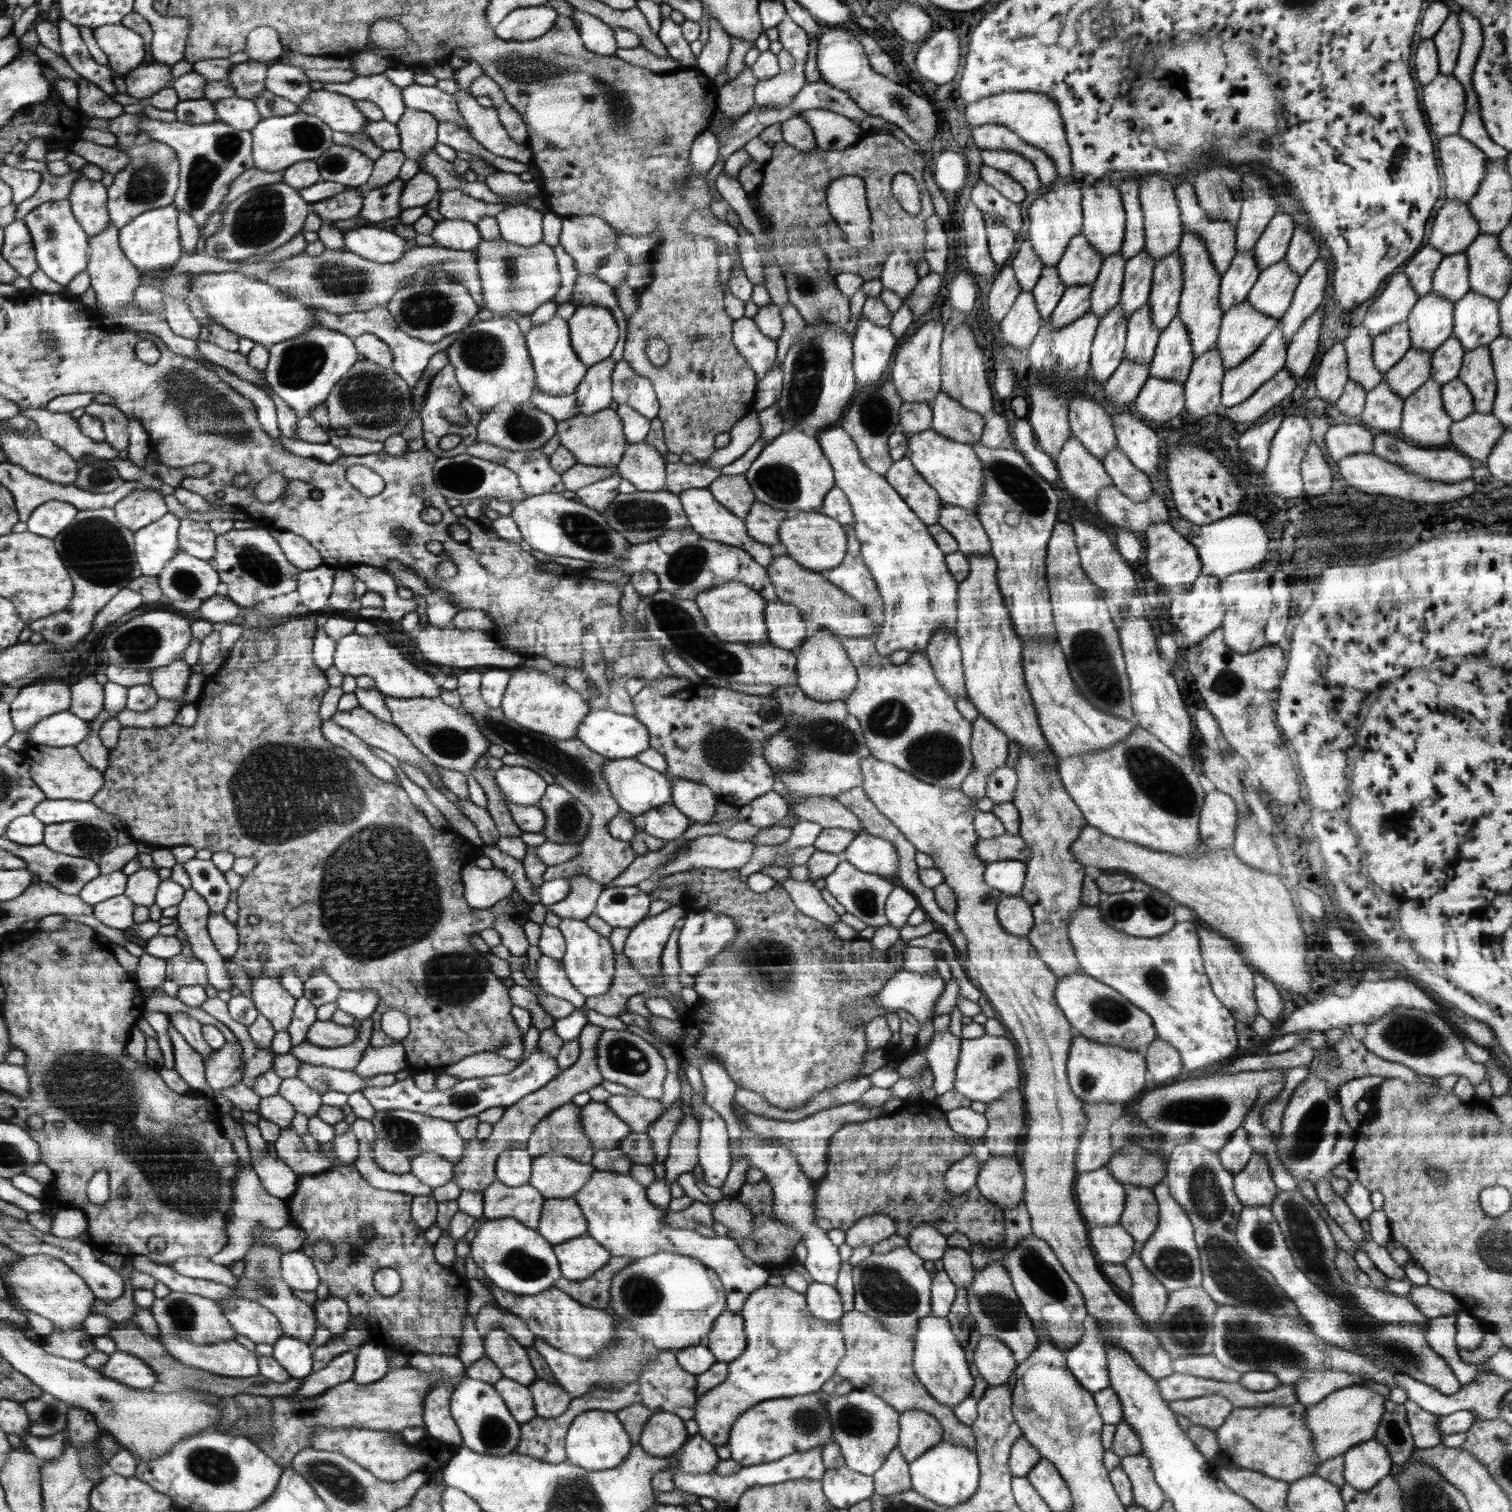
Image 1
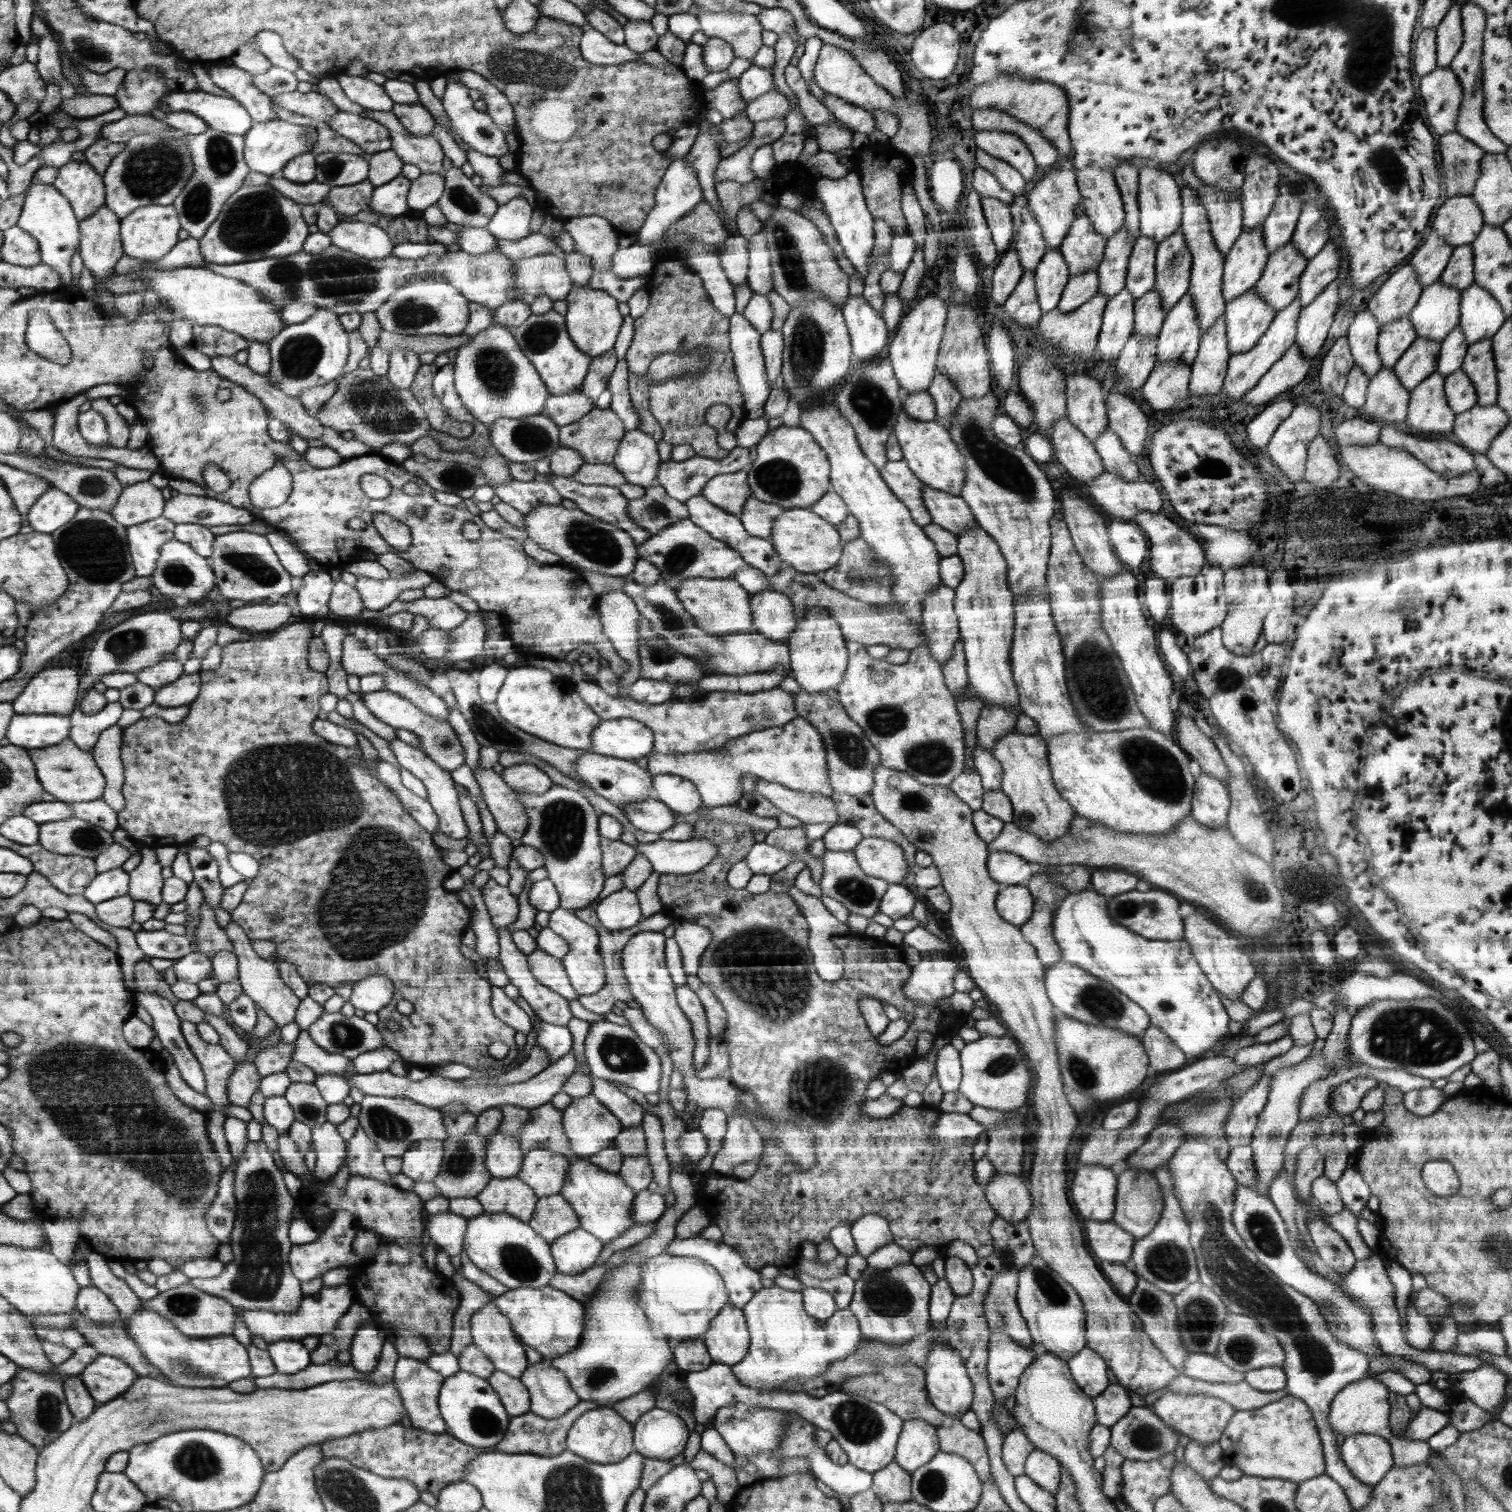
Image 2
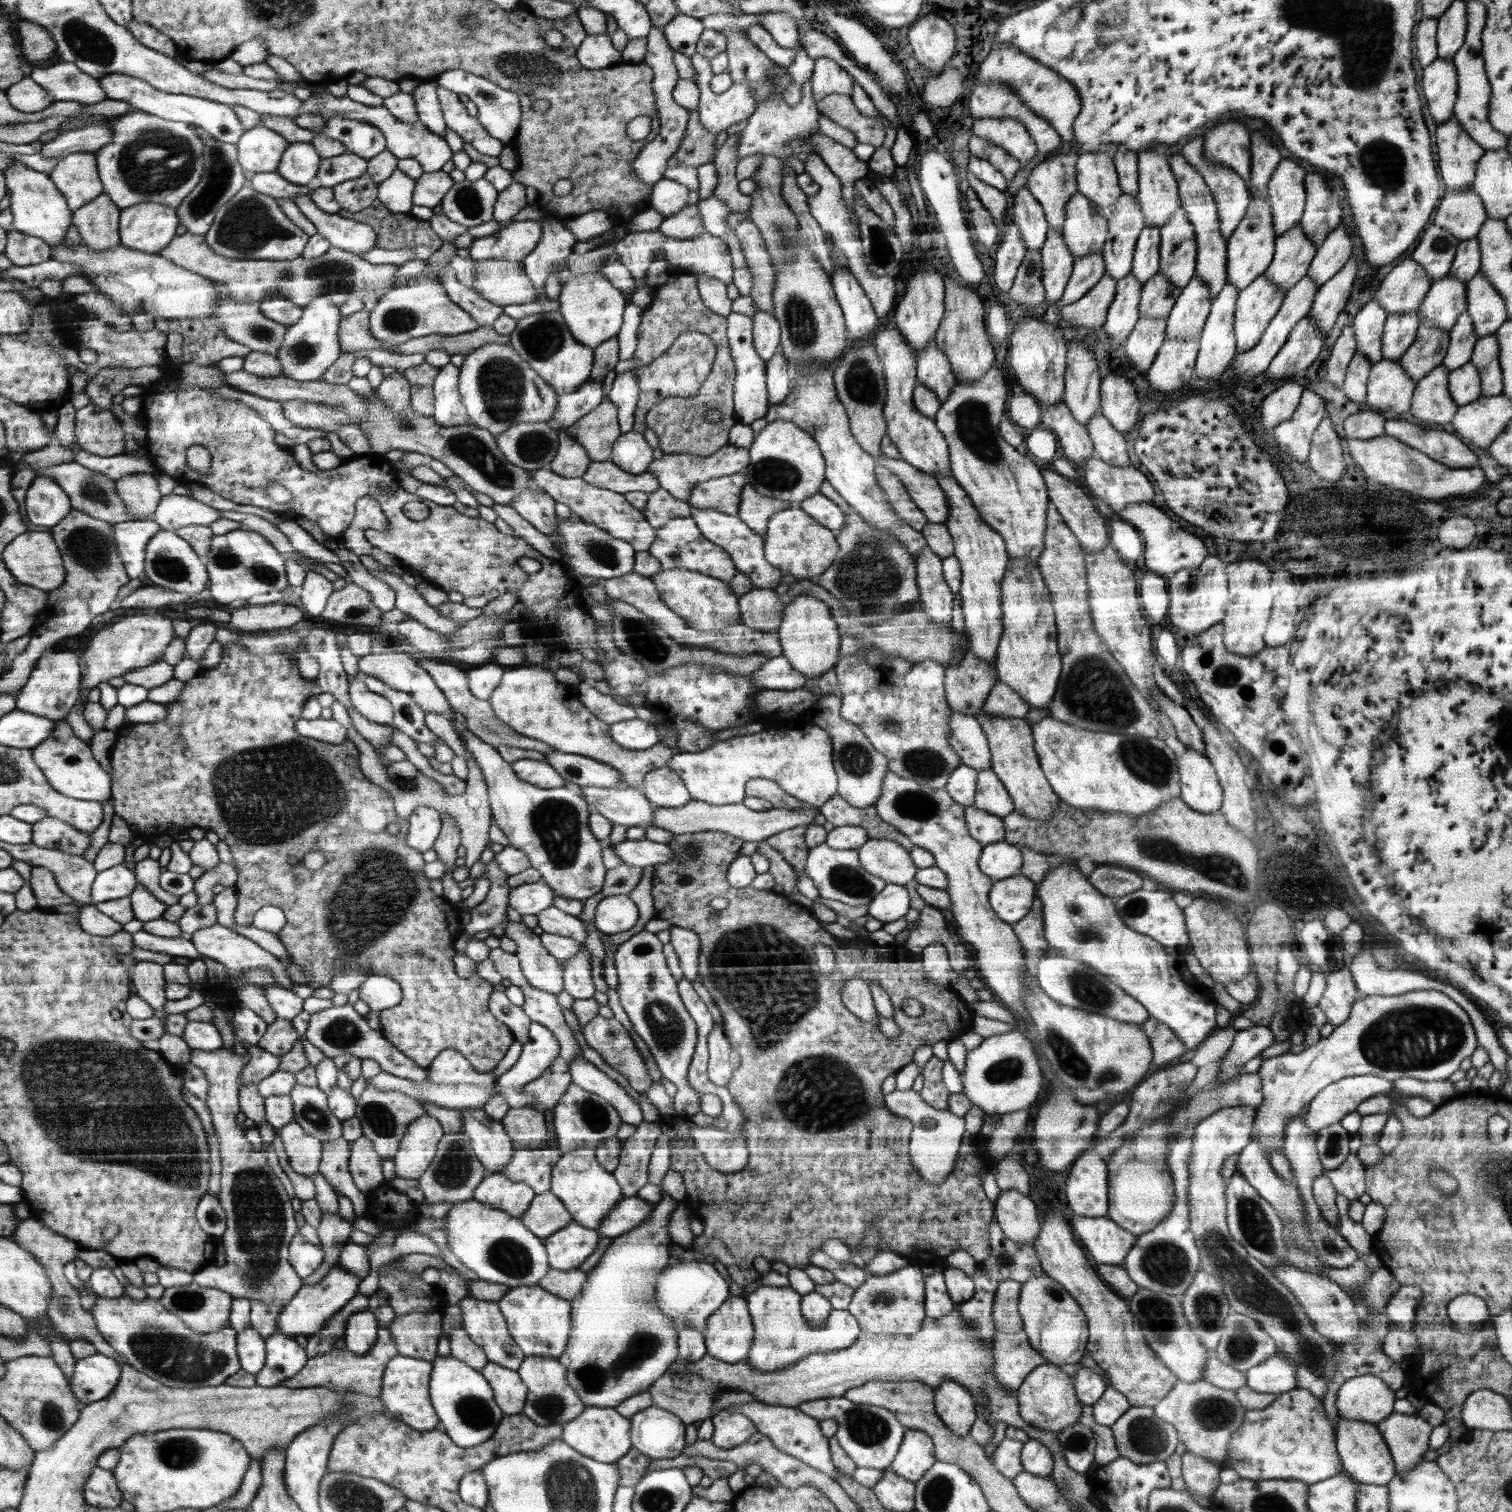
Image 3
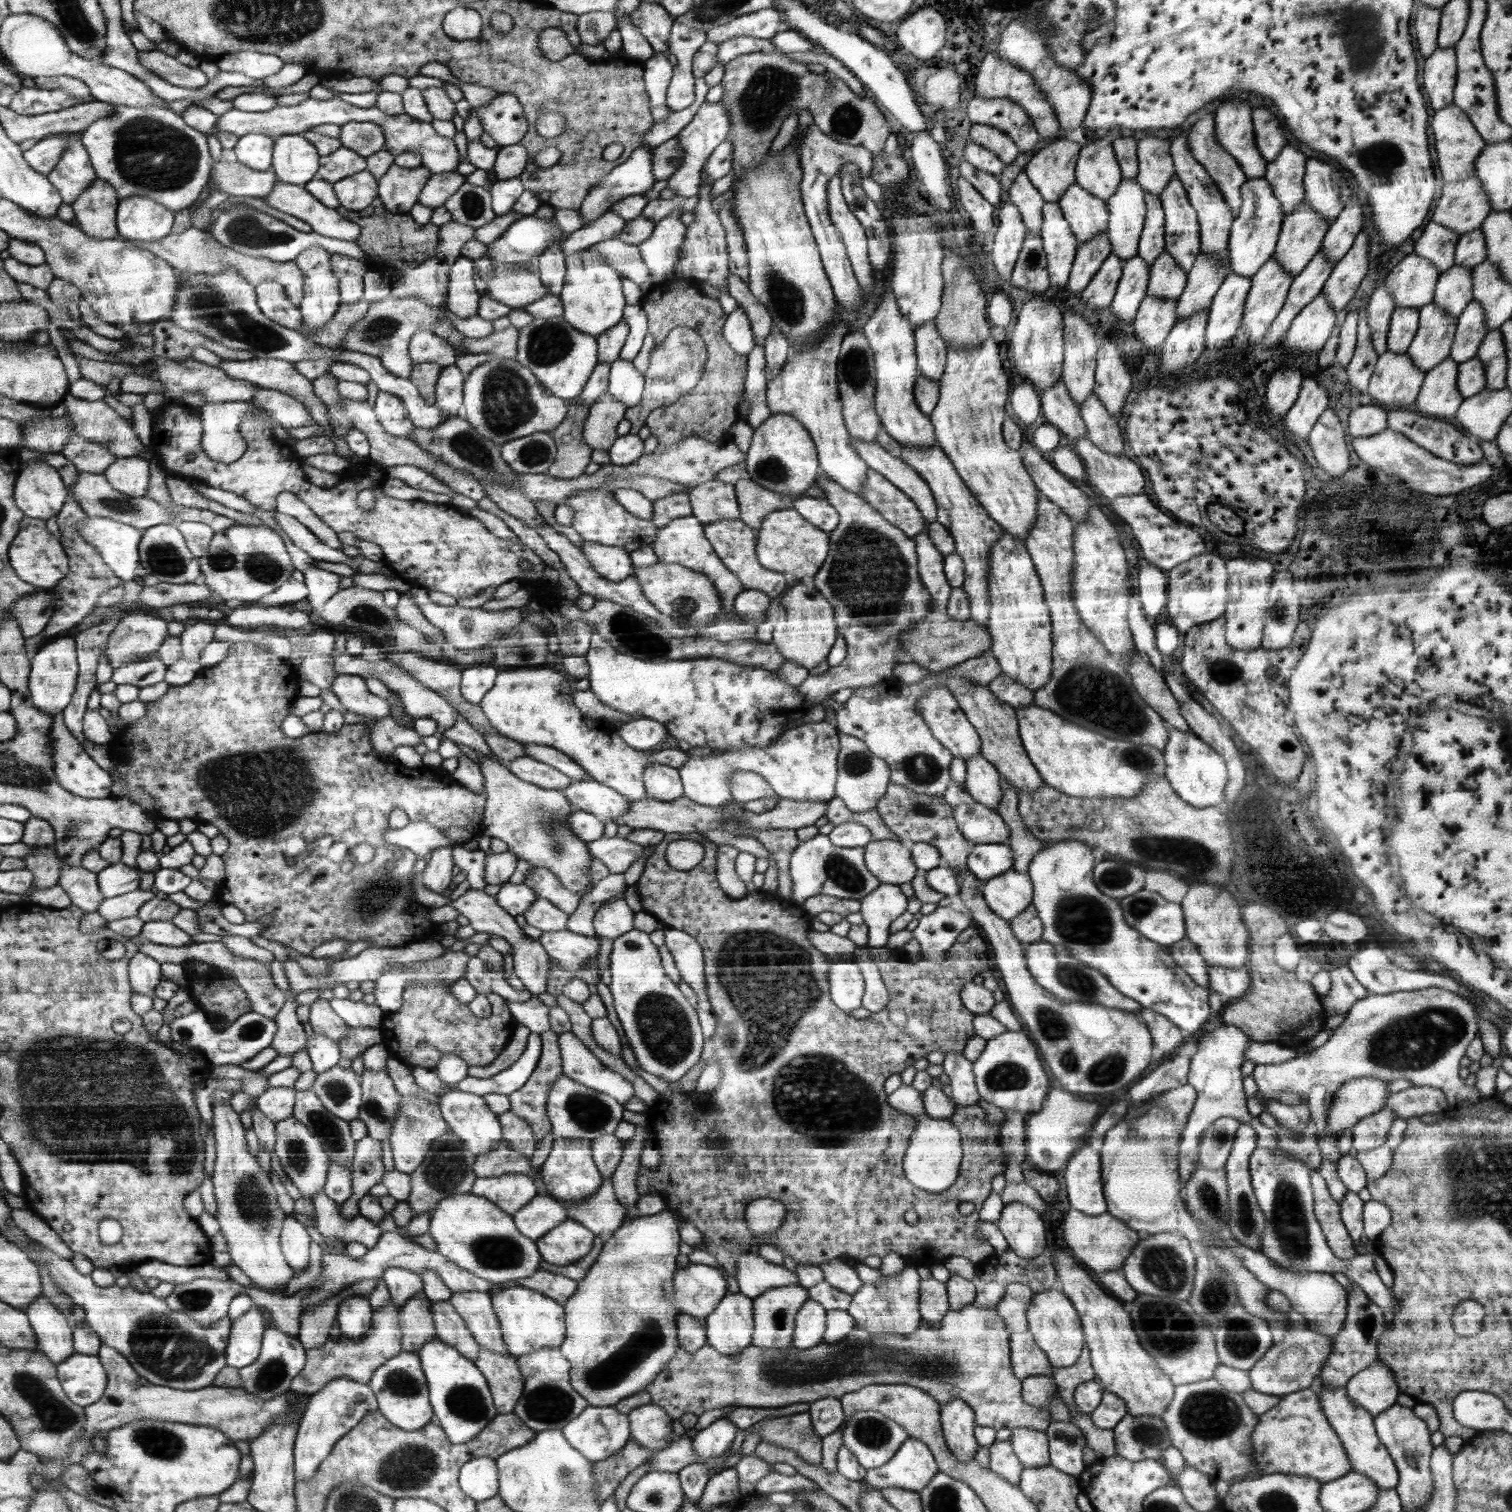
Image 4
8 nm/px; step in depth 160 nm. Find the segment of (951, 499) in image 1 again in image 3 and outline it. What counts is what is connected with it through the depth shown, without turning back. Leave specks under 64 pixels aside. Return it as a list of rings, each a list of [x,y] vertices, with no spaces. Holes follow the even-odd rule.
[[[888,318],[884,326],[880,327],[876,336],[873,336],[873,344],[880,361],[883,362],[887,376],[888,398],[883,408],[883,416],[888,422],[887,436],[898,448],[900,459],[932,476],[940,473],[952,477],[950,445],[947,438],[940,433],[933,417],[924,416],[919,409],[914,408],[912,390],[916,384],[916,356],[914,356],[914,349],[897,329],[894,318]]]

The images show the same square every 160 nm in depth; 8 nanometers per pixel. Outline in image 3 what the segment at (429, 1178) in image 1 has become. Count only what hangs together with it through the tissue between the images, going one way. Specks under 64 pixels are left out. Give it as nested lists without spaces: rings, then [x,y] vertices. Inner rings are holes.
[[[420,1116],[407,1128],[399,1150],[391,1157],[395,1176],[418,1179],[431,1166],[438,1150],[439,1140],[446,1134],[440,1122],[432,1116]]]

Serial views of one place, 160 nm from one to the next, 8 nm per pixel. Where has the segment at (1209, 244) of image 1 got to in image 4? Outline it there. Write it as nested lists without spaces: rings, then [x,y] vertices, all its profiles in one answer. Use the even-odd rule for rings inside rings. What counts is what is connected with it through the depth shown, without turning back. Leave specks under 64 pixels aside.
[[[1208,113],[1196,121],[1187,137],[1192,154],[1214,179],[1235,218],[1242,204],[1241,186],[1248,178],[1238,161],[1218,144],[1215,113]]]

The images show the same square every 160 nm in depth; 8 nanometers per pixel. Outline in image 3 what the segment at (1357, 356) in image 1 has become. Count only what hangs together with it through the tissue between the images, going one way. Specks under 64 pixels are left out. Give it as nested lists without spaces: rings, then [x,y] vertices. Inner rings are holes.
[[[1372,299],[1358,311],[1351,324],[1357,340],[1357,352],[1368,357],[1371,365],[1383,360],[1381,348],[1387,315],[1378,301]]]

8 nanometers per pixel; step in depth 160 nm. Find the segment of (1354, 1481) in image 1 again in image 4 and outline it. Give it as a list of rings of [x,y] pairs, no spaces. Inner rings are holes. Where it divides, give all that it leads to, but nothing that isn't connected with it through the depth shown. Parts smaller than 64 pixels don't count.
[[[1322,1388],[1319,1394],[1319,1403],[1325,1417],[1340,1439],[1346,1456],[1350,1459],[1352,1471],[1371,1478],[1380,1489],[1395,1488],[1399,1481],[1399,1472],[1388,1450],[1376,1434],[1373,1423],[1374,1416],[1357,1402],[1354,1402],[1347,1395],[1345,1388],[1334,1388],[1334,1390],[1332,1388]]]

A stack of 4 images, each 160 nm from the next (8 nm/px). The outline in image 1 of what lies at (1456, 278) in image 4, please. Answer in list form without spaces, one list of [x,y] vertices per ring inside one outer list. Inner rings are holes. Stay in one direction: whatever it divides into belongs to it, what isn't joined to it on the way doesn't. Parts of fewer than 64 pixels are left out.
[[[1430,291],[1419,296],[1405,321],[1409,326],[1411,348],[1433,354],[1453,334],[1454,303]]]

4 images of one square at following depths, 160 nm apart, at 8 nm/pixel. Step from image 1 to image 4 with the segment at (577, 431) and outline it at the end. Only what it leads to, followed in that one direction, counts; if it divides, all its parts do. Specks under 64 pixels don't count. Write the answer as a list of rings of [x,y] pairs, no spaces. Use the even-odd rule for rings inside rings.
[[[604,394],[592,406],[584,421],[583,437],[592,450],[608,450],[619,438],[616,434],[618,424],[625,418],[627,407]]]

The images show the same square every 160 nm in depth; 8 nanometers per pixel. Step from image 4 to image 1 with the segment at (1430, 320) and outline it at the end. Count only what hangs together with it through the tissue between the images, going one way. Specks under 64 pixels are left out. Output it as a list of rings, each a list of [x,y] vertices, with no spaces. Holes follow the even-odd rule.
[[[1411,348],[1390,370],[1383,373],[1384,382],[1403,399],[1408,398],[1431,376],[1432,354]]]

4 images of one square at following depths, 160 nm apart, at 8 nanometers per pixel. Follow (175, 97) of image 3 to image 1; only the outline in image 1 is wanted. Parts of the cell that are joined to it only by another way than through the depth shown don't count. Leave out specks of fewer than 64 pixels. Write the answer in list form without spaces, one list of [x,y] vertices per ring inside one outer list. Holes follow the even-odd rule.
[[[230,97],[213,101],[217,120],[224,121],[238,130],[252,131],[262,119],[254,101]]]

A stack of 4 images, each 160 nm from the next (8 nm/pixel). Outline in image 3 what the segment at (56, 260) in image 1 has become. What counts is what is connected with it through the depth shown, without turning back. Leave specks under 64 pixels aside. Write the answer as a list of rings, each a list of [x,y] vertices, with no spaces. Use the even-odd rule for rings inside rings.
[[[22,162],[7,166],[4,170],[8,181],[11,207],[15,214],[14,230],[27,232],[47,240],[52,248],[63,243],[74,223],[75,210],[72,210],[68,197],[60,190],[59,185],[52,180],[51,173],[30,168]]]

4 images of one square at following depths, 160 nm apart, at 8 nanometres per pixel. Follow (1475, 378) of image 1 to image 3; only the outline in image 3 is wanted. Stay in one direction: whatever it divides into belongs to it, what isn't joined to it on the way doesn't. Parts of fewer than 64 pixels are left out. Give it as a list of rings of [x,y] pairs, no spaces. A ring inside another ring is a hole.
[[[1496,334],[1480,337],[1475,342],[1470,364],[1479,372],[1482,397],[1503,394],[1502,369],[1498,360],[1499,344]]]

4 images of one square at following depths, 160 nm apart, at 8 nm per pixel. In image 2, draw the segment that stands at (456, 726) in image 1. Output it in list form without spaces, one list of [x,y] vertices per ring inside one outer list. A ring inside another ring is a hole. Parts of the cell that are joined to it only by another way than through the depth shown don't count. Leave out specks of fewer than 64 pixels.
[[[386,689],[359,695],[366,708],[378,720],[394,728],[404,728],[414,732],[418,736],[424,752],[443,769],[447,771],[456,770],[465,763],[464,747],[460,744],[458,735],[447,720],[439,720],[435,716],[430,716],[418,705],[412,704],[412,701]]]

